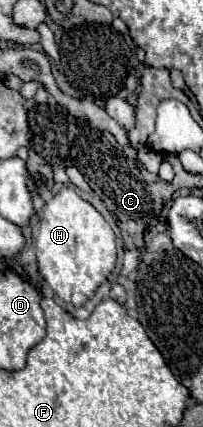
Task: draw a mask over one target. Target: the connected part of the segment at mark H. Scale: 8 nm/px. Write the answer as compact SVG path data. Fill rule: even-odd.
M61 188L45 206L35 234L39 274L61 302L81 306L93 298L97 286L113 272L117 260L115 234L105 218L73 188Z

